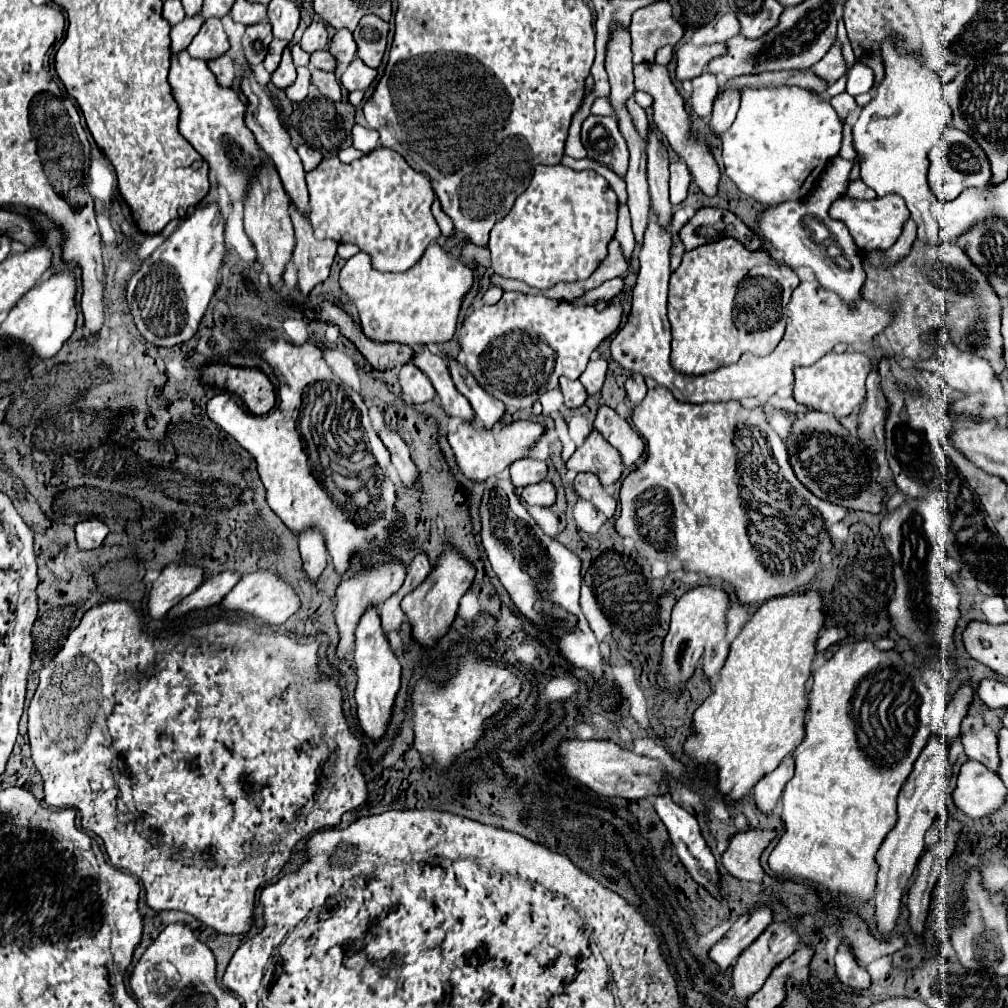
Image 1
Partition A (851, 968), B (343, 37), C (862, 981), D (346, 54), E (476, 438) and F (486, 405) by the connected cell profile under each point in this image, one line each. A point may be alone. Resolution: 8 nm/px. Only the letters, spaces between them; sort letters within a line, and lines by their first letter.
A C
B D
E
F

